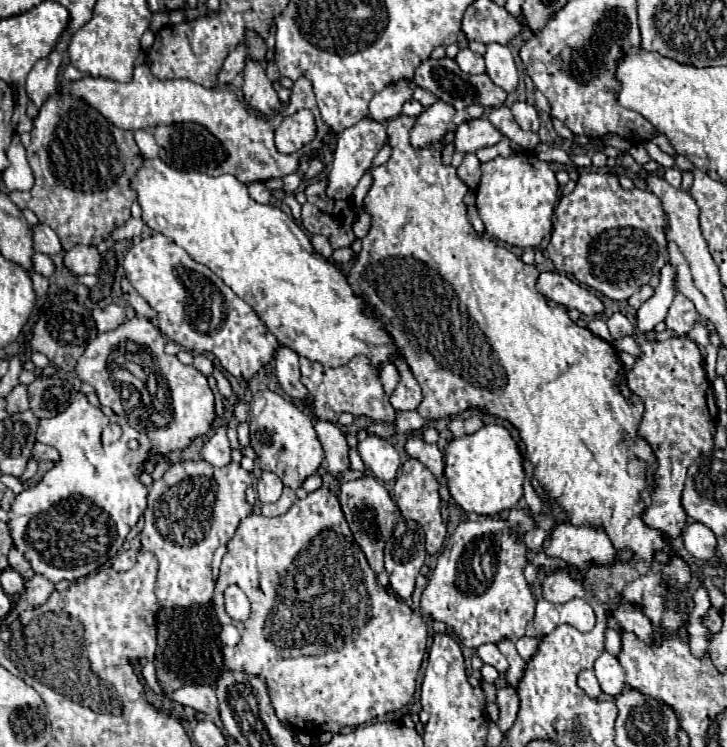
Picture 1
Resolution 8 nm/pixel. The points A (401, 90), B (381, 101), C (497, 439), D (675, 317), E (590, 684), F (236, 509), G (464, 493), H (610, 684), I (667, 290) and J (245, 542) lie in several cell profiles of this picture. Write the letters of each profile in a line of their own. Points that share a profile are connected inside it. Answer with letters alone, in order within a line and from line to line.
A B
C G
D
E
F
H
I
J

